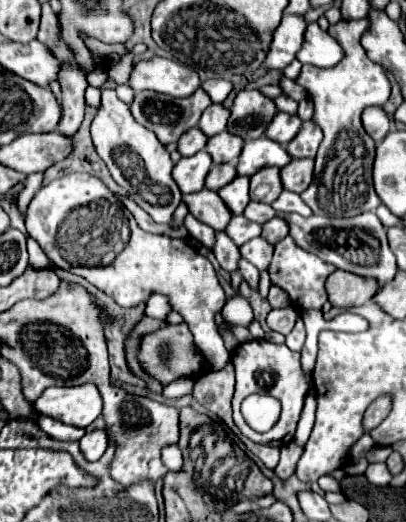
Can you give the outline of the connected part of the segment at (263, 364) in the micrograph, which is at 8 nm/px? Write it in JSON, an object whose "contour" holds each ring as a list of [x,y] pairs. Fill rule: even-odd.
{"contour":[[[252,340],[234,350],[232,364],[236,368],[236,390],[234,390],[234,398],[232,398],[232,412],[234,412],[234,422],[240,428],[240,432],[258,444],[284,446],[284,444],[292,442],[296,424],[298,424],[298,418],[300,418],[300,412],[304,406],[304,398],[306,398],[306,394],[310,390],[310,382],[312,382],[312,378],[308,374],[304,374],[304,370],[302,370],[300,352],[292,352],[286,344],[272,344],[270,340]],[[254,392],[272,394],[274,398],[278,398],[282,402],[282,416],[278,418],[276,426],[272,426],[272,430],[268,430],[266,434],[250,432],[250,426],[244,422],[244,418],[240,414],[240,402],[248,394],[254,394]]]}

